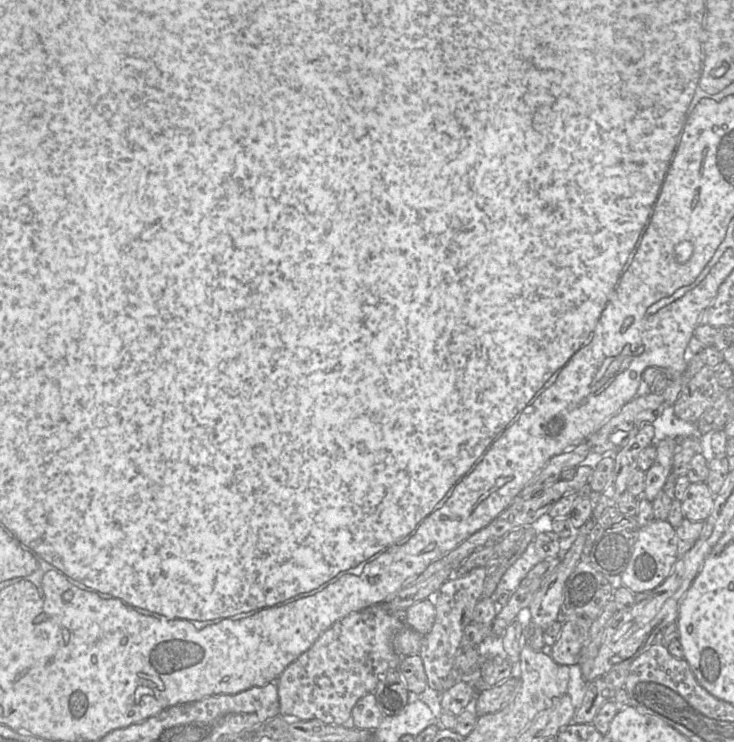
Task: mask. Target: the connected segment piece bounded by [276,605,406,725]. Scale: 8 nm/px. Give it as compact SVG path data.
M383 605L367 607L333 624L306 652L289 664L276 680L279 715L295 716L301 721L319 720L329 725L349 724L356 702L366 694L374 693L381 675L398 669L402 657L396 653L393 639L405 626L403 614L393 614Z

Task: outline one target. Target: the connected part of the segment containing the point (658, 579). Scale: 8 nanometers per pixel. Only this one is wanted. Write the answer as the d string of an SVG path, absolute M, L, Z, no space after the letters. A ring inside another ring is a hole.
M654 519L639 529L628 565L621 574L623 586L634 593L651 592L670 575L677 560L676 529L667 519Z

